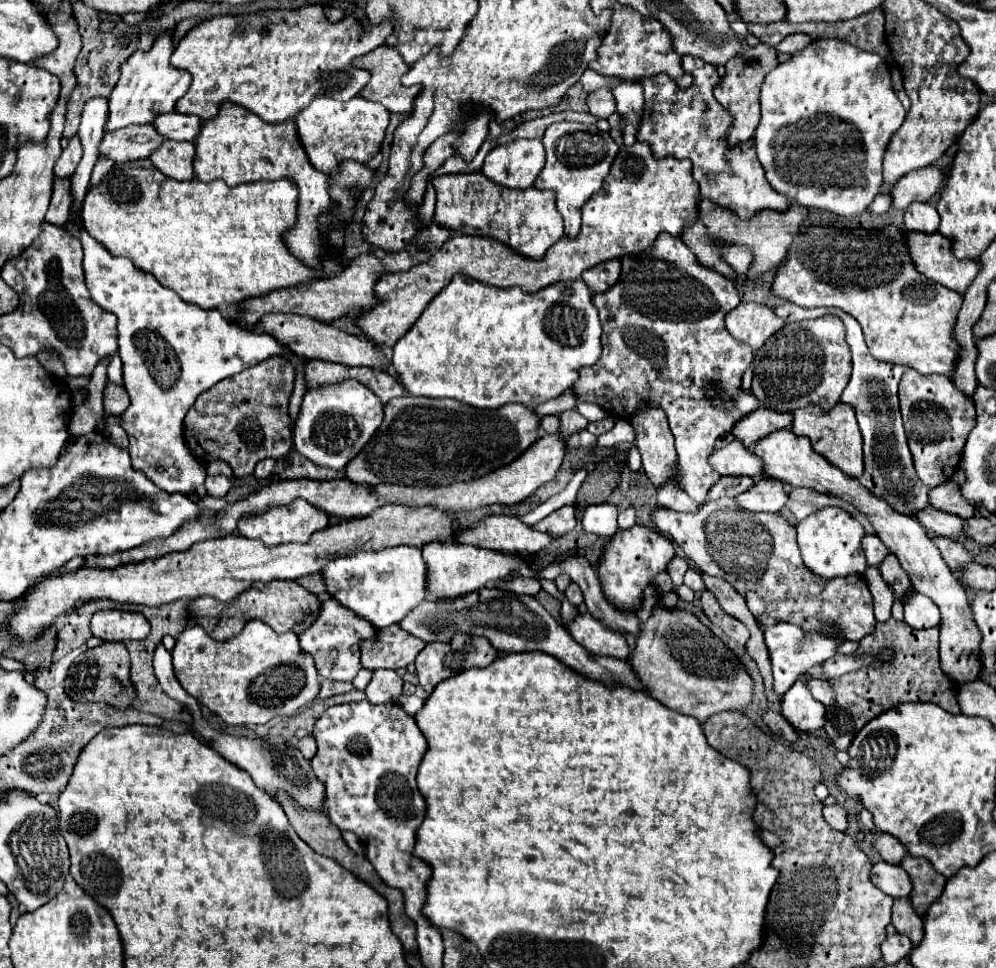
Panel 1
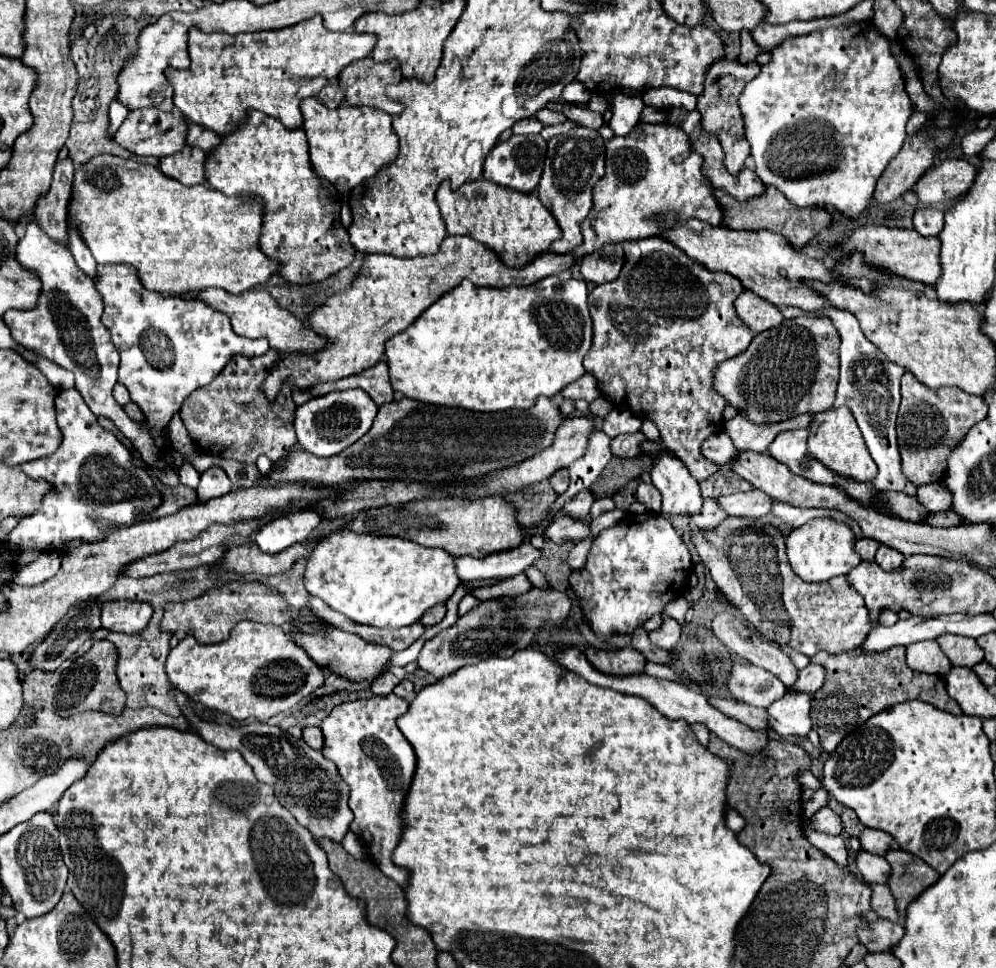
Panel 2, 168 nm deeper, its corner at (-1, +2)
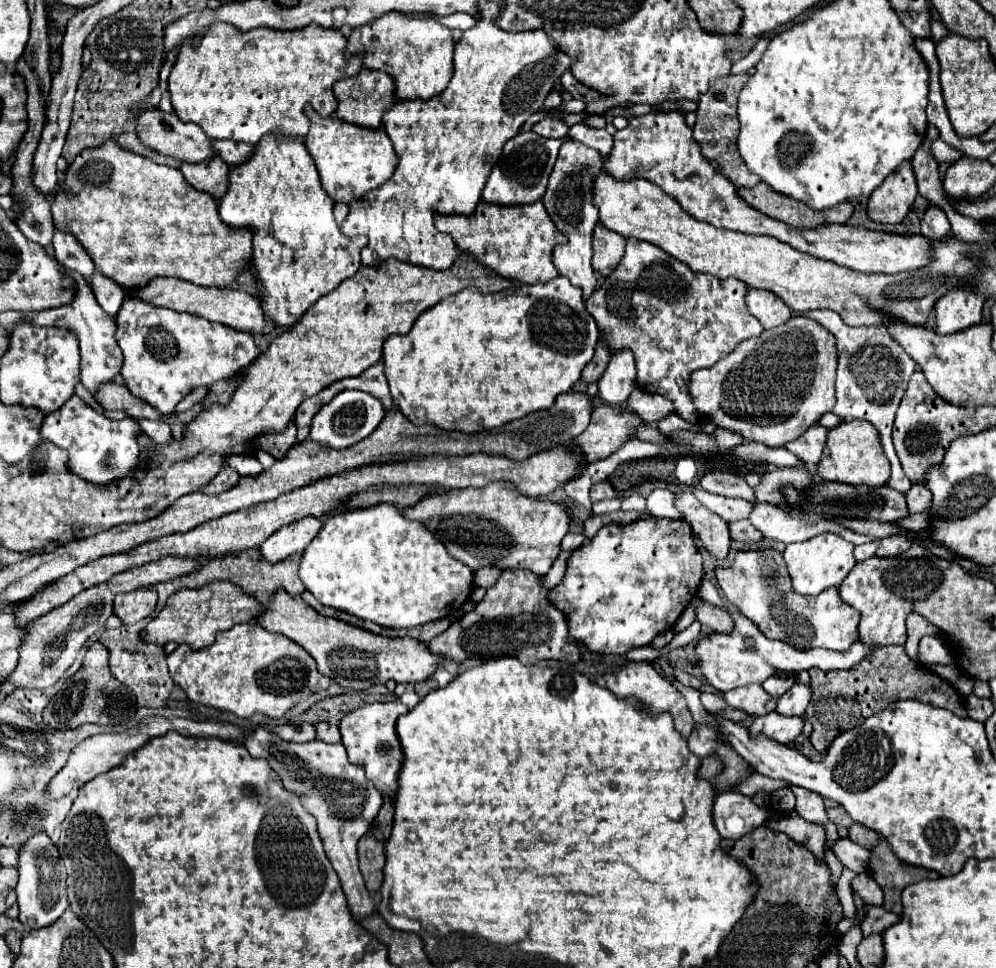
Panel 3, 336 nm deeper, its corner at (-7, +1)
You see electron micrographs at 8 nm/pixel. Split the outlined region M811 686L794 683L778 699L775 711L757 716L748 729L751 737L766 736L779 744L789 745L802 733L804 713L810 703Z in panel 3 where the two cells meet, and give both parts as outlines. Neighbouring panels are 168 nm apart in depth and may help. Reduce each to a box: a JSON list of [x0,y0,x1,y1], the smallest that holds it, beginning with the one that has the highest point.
[[775,683,811,717],[748,712,805,745]]

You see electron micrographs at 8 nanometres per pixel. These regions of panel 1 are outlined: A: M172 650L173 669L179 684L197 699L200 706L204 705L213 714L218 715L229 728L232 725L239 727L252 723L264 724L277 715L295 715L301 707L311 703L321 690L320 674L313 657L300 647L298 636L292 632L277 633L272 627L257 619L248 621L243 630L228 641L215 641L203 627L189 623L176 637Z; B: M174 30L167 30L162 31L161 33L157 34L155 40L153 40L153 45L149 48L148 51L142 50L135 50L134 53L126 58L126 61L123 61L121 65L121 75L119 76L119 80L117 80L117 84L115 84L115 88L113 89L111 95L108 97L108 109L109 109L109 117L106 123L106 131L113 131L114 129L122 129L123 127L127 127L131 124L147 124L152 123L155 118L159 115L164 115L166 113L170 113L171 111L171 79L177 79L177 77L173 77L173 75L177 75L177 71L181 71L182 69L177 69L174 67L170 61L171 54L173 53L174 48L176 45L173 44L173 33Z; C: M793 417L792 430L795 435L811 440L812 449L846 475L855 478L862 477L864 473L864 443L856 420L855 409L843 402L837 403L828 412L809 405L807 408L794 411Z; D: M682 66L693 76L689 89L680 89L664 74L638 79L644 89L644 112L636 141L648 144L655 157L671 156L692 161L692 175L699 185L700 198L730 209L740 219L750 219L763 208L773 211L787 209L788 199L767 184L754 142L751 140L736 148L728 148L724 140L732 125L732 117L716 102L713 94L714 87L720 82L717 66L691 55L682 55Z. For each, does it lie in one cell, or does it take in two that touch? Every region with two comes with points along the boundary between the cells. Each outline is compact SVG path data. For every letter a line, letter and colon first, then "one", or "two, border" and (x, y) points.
A: one
B: one
C: one
D: one

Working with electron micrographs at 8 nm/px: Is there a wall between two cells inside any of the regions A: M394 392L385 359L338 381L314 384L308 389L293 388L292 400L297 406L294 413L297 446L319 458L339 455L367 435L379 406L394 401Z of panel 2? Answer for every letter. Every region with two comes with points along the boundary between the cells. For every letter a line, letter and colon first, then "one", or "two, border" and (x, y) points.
A: two, border (379, 405), (361, 388), (354, 387), (327, 392), (310, 398), (297, 406)

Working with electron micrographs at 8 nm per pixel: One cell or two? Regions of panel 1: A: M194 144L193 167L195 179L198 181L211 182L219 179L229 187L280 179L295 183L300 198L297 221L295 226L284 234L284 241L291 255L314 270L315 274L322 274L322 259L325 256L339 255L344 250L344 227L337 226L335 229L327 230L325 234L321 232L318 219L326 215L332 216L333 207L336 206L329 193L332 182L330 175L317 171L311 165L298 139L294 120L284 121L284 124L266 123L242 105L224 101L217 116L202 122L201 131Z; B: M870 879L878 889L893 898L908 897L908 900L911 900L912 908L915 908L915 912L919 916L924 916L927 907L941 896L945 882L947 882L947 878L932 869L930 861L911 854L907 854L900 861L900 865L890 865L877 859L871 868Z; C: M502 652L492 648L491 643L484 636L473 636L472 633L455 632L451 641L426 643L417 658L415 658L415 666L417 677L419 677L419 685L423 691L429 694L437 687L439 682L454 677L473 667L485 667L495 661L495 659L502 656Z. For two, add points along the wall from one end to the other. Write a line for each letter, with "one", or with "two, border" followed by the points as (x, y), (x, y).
A: one
B: two, border (900, 865), (911, 883), (908, 896)
C: one

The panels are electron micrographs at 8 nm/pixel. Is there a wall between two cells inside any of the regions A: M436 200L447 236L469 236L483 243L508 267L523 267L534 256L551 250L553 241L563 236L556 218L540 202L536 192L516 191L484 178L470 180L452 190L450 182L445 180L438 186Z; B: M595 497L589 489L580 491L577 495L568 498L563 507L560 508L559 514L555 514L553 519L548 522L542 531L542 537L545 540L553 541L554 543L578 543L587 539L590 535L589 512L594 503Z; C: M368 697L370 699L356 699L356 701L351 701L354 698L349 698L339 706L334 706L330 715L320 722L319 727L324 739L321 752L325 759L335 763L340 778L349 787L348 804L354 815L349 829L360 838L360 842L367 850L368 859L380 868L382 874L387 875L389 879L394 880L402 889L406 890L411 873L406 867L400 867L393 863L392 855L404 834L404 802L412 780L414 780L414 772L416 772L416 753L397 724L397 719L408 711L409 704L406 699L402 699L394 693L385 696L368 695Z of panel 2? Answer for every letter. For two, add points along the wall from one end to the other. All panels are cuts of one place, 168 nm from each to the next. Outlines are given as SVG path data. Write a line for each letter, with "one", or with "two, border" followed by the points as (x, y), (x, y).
A: one
B: two, border (559, 514), (573, 518), (587, 521)
C: one

